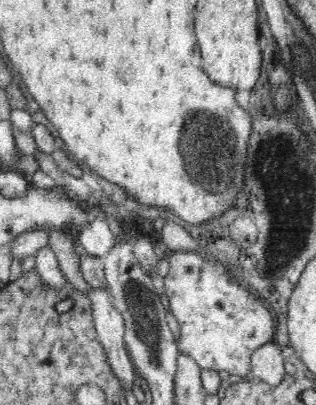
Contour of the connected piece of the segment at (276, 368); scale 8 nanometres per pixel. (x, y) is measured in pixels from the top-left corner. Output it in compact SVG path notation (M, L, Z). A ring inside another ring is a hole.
M266 343L255 349L250 355L251 375L271 386L277 386L286 377L285 362L278 344Z

